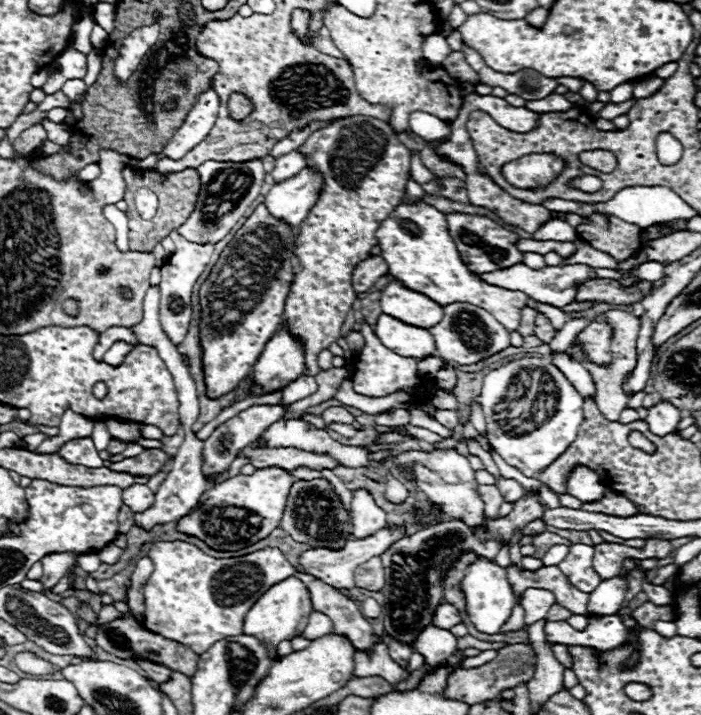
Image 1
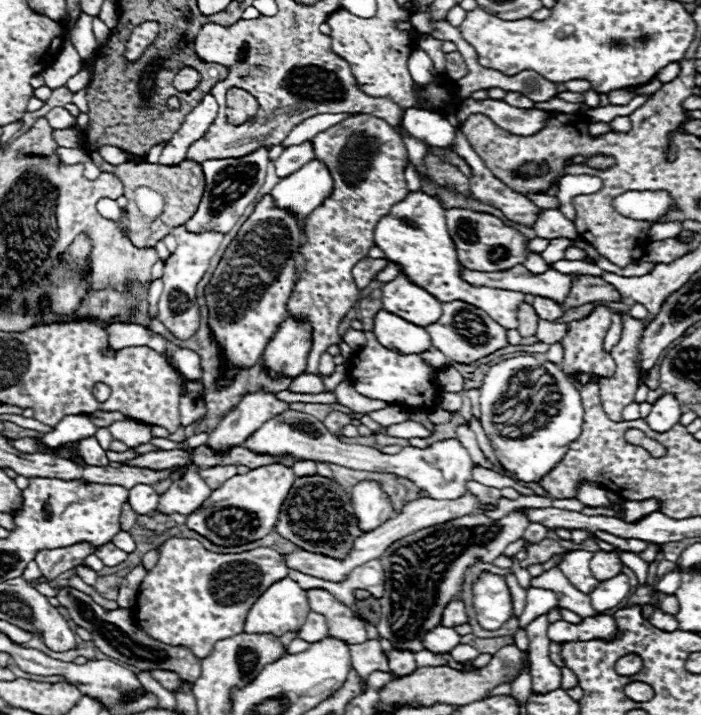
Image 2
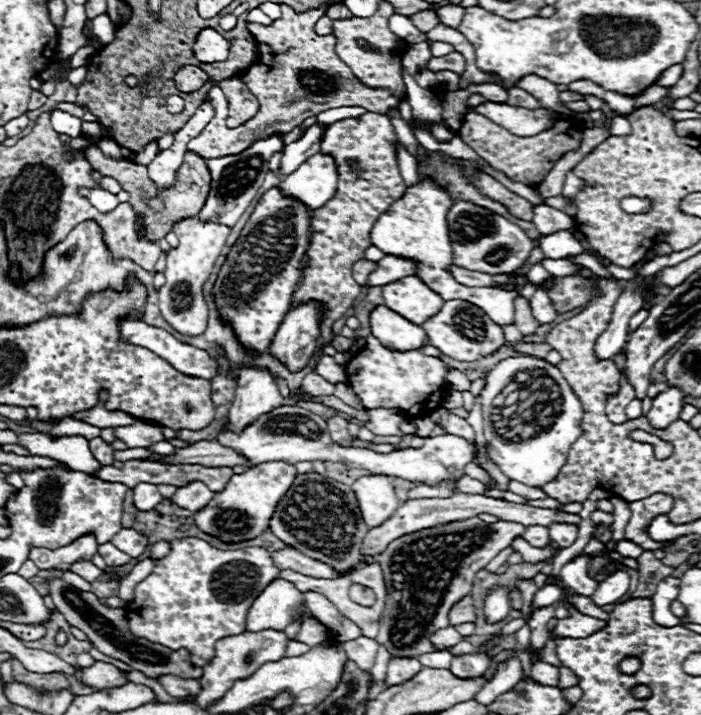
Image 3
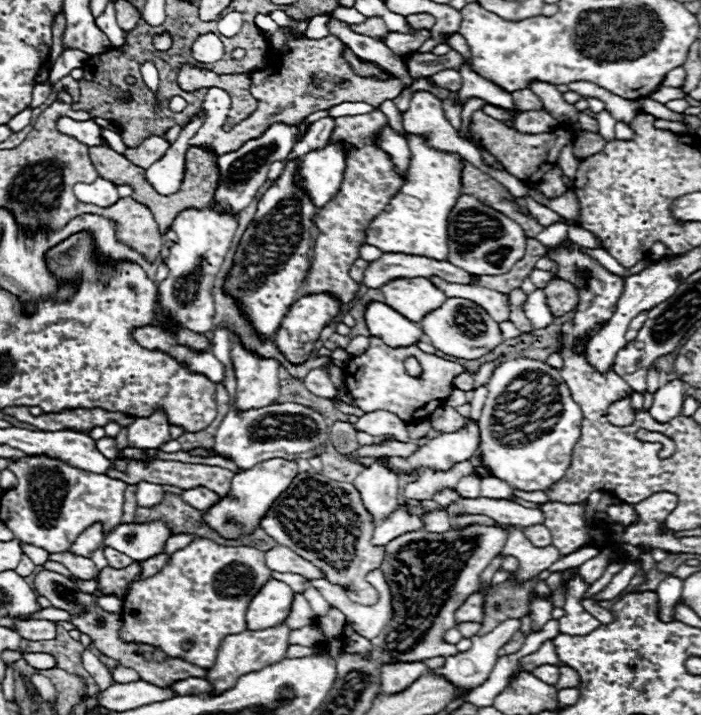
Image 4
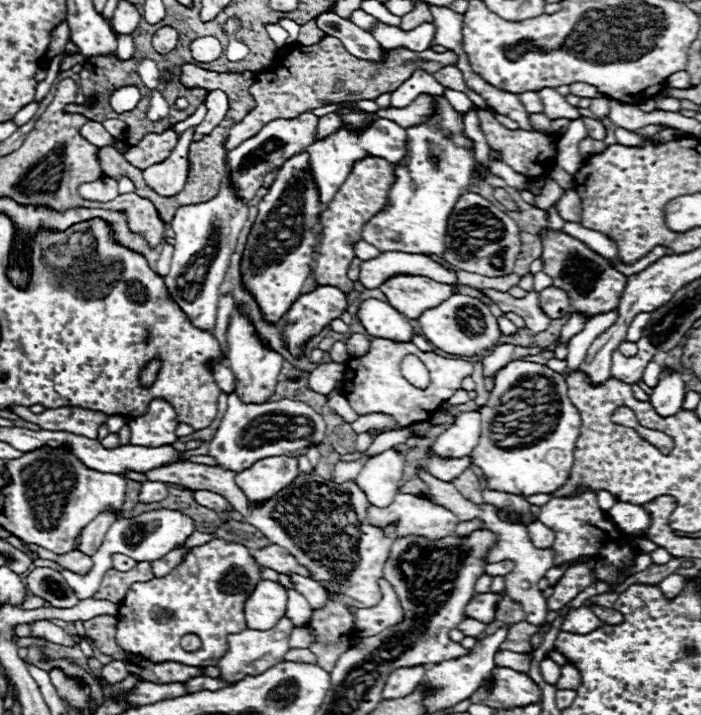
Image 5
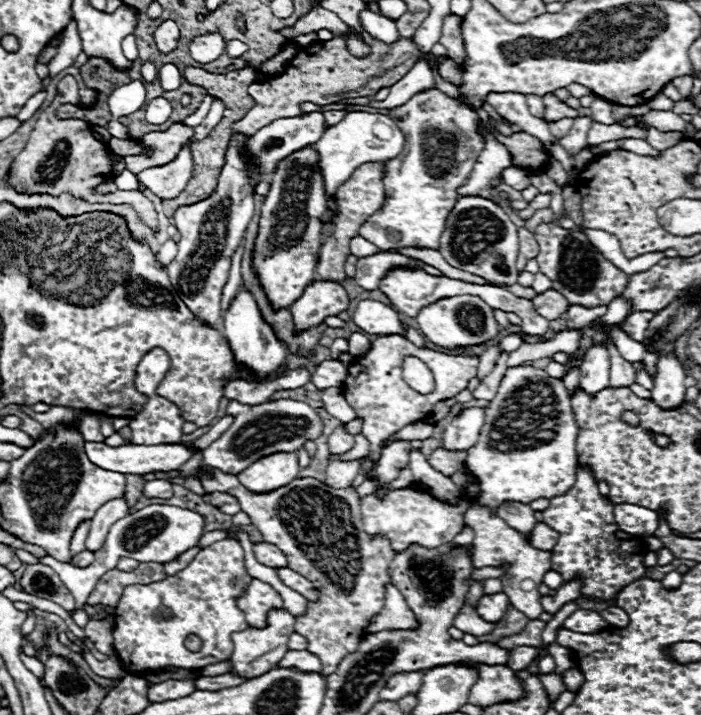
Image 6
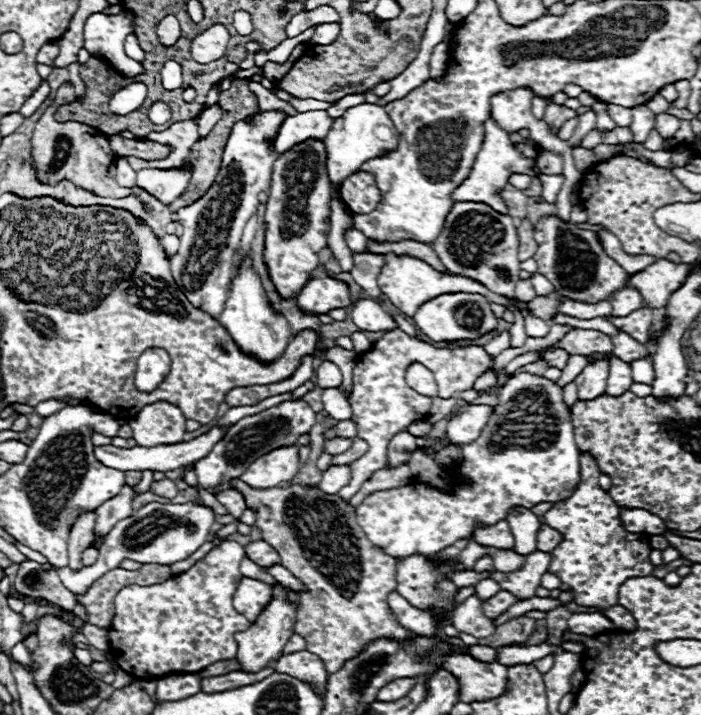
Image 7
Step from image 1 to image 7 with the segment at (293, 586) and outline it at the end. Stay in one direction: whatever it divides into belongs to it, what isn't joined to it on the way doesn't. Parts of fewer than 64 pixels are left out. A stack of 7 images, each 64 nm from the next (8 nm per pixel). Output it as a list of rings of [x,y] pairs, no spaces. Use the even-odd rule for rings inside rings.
[[[244,578],[244,582],[240,582],[234,594],[236,610],[240,610],[240,614],[244,614],[252,624],[270,604],[270,600],[272,600],[272,586],[254,578]]]

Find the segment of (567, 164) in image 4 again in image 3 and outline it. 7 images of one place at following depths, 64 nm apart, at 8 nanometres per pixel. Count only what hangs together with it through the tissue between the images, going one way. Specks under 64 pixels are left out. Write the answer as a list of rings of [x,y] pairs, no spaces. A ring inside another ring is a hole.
[[[568,172],[562,191],[562,196],[566,199],[574,199],[576,194],[586,186],[586,182],[578,178],[573,172]]]

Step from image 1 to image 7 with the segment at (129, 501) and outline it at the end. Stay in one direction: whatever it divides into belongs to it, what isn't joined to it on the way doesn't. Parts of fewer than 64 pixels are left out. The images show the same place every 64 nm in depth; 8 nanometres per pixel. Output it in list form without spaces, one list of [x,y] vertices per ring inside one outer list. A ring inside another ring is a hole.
[[[168,478],[158,480],[158,482],[152,482],[150,484],[150,492],[154,492],[156,496],[162,496],[162,498],[174,498],[178,494],[176,484],[172,480],[168,480]]]

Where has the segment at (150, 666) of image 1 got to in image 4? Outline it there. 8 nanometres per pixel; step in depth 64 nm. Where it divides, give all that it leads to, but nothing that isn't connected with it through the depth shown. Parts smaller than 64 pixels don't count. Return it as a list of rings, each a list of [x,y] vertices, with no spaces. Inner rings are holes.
[[[186,678],[186,680],[178,680],[178,682],[172,682],[168,688],[172,688],[174,696],[176,694],[202,694],[206,690],[212,690],[212,686],[208,684],[206,678]]]

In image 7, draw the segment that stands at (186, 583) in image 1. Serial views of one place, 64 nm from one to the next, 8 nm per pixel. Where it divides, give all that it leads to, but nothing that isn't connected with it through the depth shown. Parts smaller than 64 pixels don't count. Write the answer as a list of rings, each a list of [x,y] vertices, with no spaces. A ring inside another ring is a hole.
[[[224,540],[190,570],[162,584],[124,586],[116,594],[116,612],[108,630],[110,654],[118,668],[142,678],[172,672],[200,672],[214,662],[232,660],[238,650],[234,634],[250,626],[232,606],[234,592],[244,578],[240,572],[242,558],[244,546],[234,540]]]

